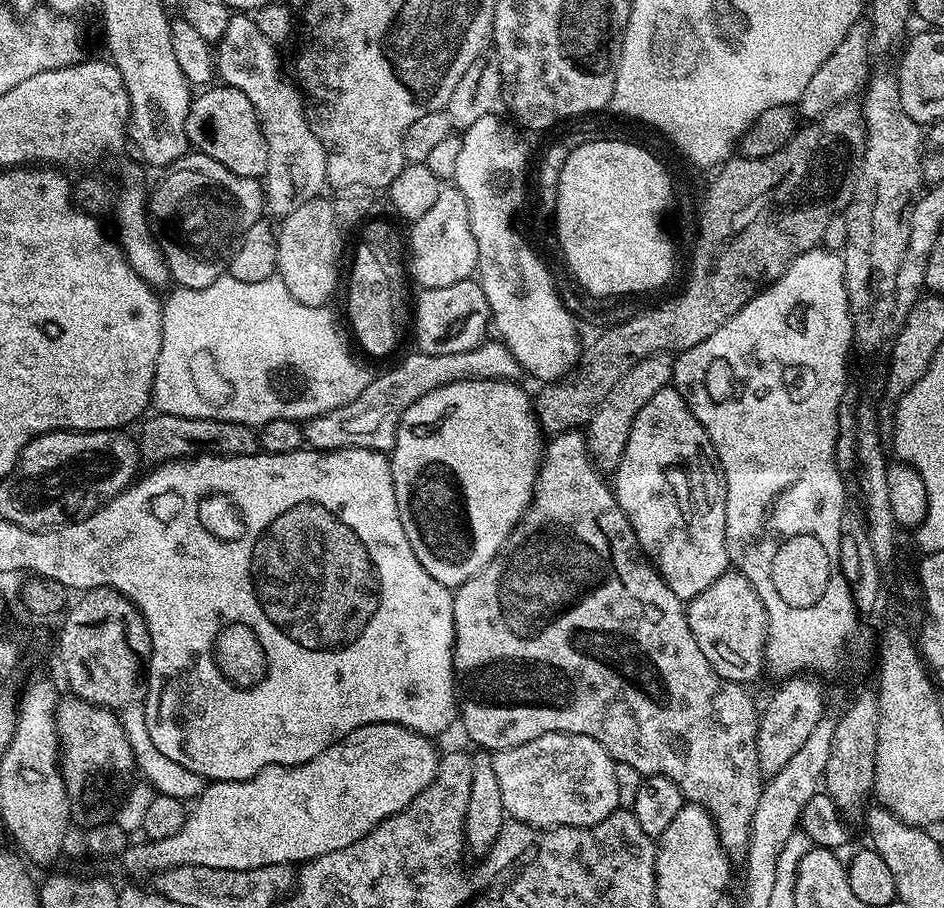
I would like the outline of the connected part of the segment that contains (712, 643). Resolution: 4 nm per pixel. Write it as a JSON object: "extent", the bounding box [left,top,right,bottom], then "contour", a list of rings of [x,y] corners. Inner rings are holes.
{"extent":[686,570,768,686],"contour":[[[735,570],[723,572],[713,584],[702,590],[702,594],[687,601],[686,611],[688,625],[694,634],[694,642],[698,642],[698,650],[706,654],[706,662],[710,662],[710,666],[714,666],[714,670],[718,670],[722,678],[748,686],[751,685],[751,680],[759,678],[760,671],[762,673],[765,671],[764,647],[768,641],[768,615],[762,606],[762,598],[758,598],[754,586],[750,586],[750,582],[741,572]]]}

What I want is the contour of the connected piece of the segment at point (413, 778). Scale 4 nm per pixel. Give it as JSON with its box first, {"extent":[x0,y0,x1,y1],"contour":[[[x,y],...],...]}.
{"extent":[118,724,440,874],"contour":[[[367,724],[350,734],[346,734],[346,738],[342,738],[334,746],[322,750],[322,754],[310,758],[310,762],[305,764],[296,764],[293,768],[287,768],[281,764],[271,764],[263,768],[258,774],[254,774],[254,778],[249,780],[218,780],[209,783],[191,805],[190,811],[184,817],[182,830],[178,830],[178,834],[173,834],[171,838],[148,840],[143,842],[144,844],[129,843],[128,847],[120,853],[118,863],[128,872],[148,871],[149,874],[165,872],[178,866],[214,866],[226,870],[250,870],[251,868],[261,868],[271,864],[296,866],[305,860],[318,858],[322,854],[342,850],[346,846],[358,842],[358,838],[362,838],[367,832],[374,830],[386,818],[390,818],[404,808],[409,807],[414,802],[414,798],[417,798],[418,794],[422,794],[432,784],[437,770],[440,769],[440,756],[432,744],[435,743],[429,737],[422,735],[420,732],[412,732],[400,724]]]}

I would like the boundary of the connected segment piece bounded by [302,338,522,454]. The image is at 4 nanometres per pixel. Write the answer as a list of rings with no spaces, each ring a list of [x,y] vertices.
[[[496,338],[485,339],[484,343],[479,344],[474,350],[466,350],[462,354],[426,354],[419,350],[413,351],[413,353],[413,356],[406,357],[397,368],[392,368],[389,372],[384,372],[381,376],[377,375],[372,379],[370,386],[366,386],[366,390],[362,390],[362,394],[358,394],[358,398],[354,398],[354,402],[346,402],[346,406],[338,406],[338,410],[330,410],[326,414],[303,421],[305,445],[317,452],[337,452],[343,448],[365,448],[385,454],[391,453],[392,447],[396,444],[396,431],[402,414],[410,406],[414,406],[414,402],[418,402],[418,398],[422,398],[422,394],[430,394],[430,390],[453,384],[456,380],[512,382],[517,379],[516,375],[521,375],[522,372],[514,354]]]

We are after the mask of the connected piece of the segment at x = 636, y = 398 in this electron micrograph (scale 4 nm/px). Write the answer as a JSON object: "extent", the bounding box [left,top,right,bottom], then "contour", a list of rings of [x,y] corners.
{"extent":[586,352,674,474],"contour":[[[659,352],[653,356],[642,358],[632,369],[618,381],[618,386],[606,394],[606,399],[600,403],[598,410],[594,410],[586,425],[586,439],[588,449],[592,452],[592,459],[596,467],[605,474],[615,473],[620,465],[622,454],[626,450],[626,442],[630,438],[630,426],[634,418],[638,418],[638,410],[658,394],[658,390],[672,384],[672,366],[674,360],[669,353]]]}

